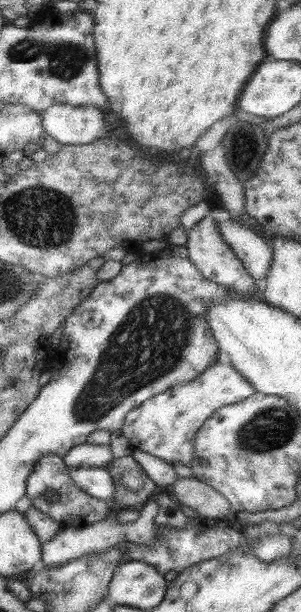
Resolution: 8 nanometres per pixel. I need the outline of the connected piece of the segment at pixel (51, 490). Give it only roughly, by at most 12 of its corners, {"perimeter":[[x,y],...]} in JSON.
{"perimeter":[[64,458],[37,460],[25,495],[63,527],[113,513],[73,484]]}

